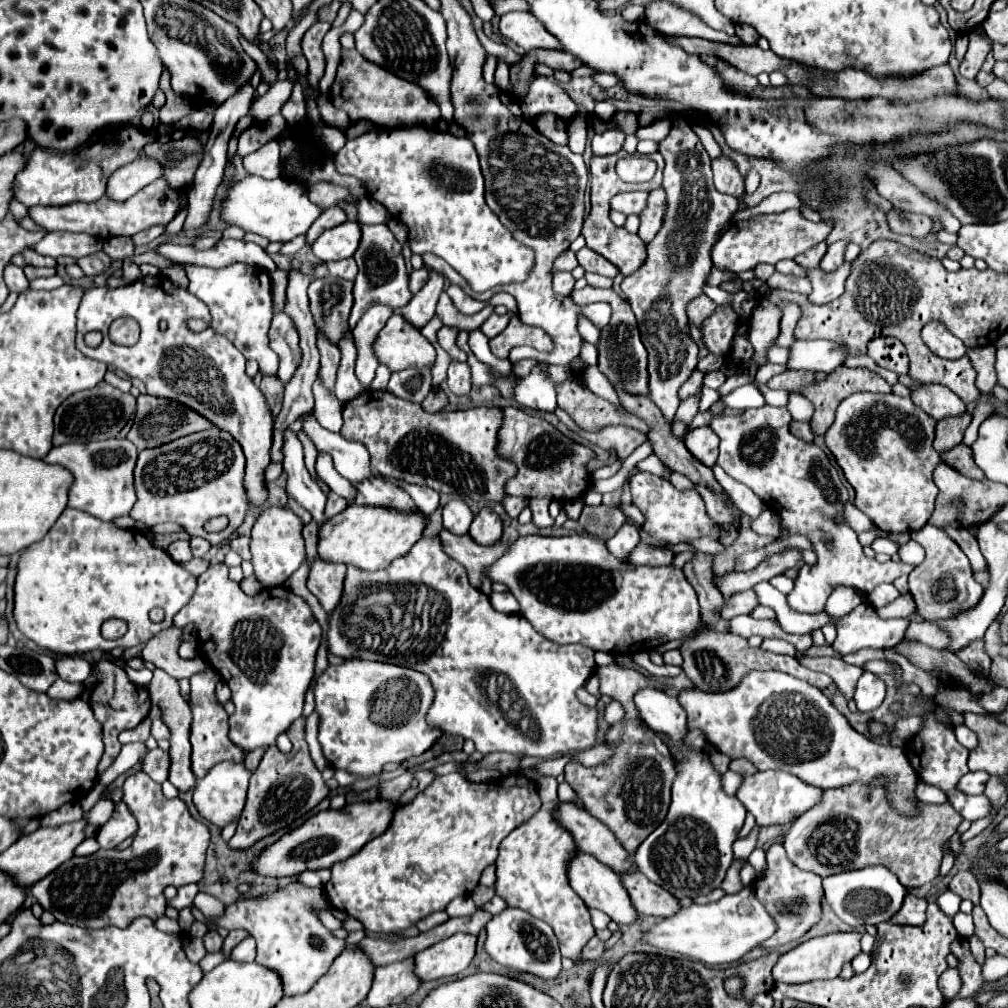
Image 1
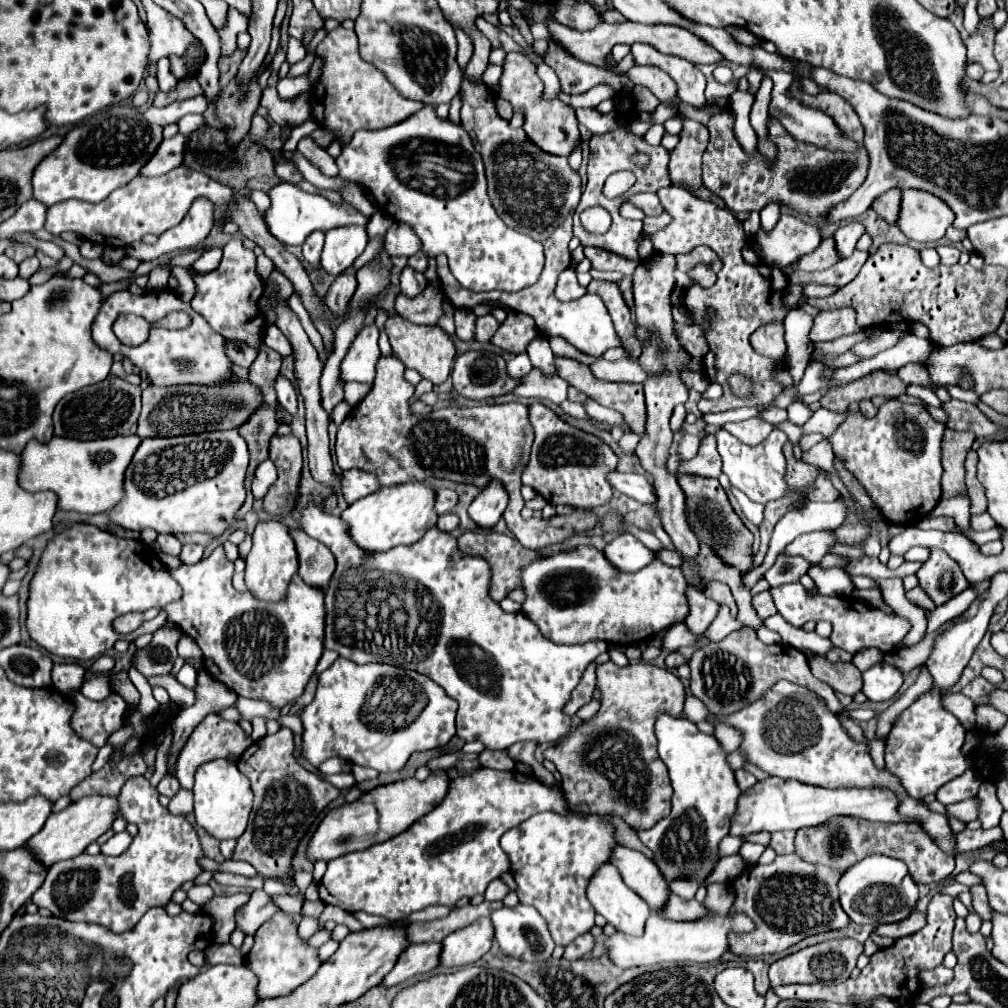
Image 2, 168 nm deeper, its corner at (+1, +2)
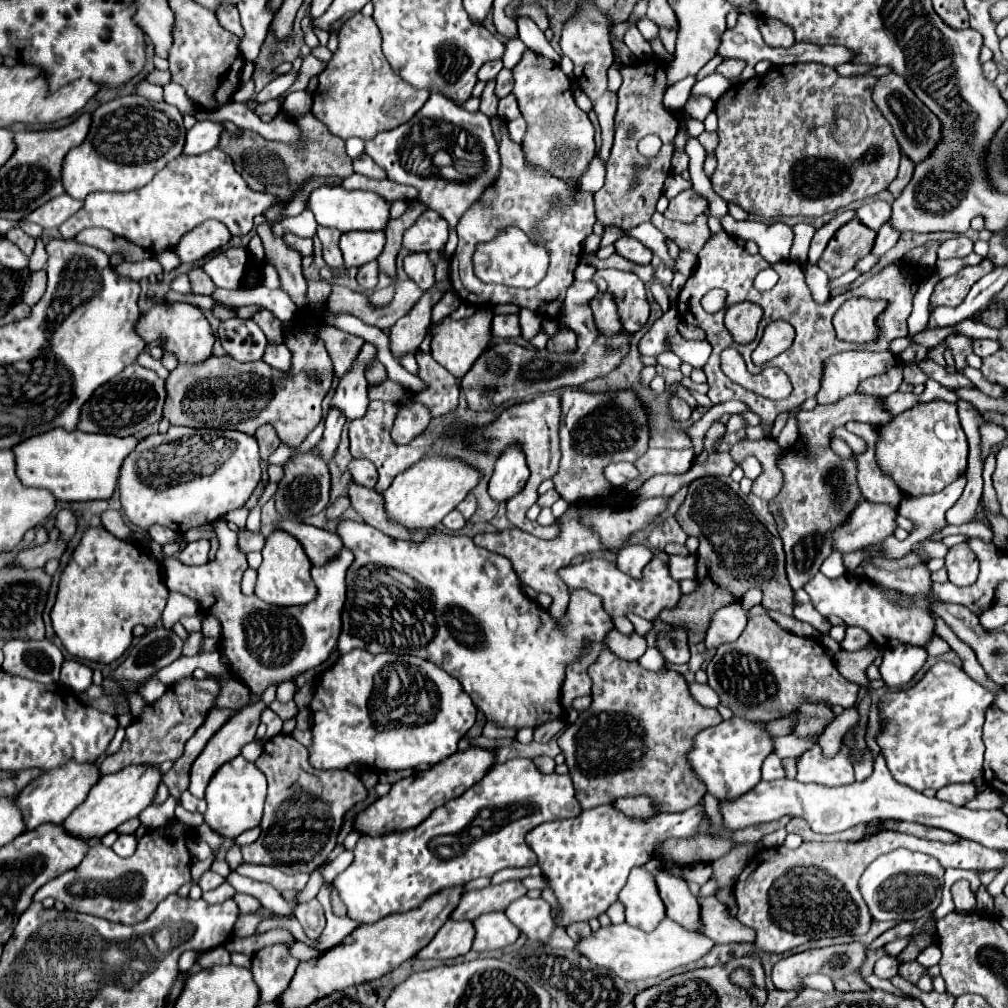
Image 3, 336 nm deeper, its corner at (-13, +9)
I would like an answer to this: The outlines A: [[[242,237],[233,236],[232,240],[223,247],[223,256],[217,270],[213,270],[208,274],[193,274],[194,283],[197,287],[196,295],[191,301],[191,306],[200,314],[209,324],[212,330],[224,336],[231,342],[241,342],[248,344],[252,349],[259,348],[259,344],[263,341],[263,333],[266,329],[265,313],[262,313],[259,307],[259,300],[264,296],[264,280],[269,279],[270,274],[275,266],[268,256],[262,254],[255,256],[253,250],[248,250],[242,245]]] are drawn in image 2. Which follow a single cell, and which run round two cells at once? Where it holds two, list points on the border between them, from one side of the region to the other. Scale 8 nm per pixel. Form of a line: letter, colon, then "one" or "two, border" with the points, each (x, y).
A: two, border (257, 256), (255, 273), (262, 281)

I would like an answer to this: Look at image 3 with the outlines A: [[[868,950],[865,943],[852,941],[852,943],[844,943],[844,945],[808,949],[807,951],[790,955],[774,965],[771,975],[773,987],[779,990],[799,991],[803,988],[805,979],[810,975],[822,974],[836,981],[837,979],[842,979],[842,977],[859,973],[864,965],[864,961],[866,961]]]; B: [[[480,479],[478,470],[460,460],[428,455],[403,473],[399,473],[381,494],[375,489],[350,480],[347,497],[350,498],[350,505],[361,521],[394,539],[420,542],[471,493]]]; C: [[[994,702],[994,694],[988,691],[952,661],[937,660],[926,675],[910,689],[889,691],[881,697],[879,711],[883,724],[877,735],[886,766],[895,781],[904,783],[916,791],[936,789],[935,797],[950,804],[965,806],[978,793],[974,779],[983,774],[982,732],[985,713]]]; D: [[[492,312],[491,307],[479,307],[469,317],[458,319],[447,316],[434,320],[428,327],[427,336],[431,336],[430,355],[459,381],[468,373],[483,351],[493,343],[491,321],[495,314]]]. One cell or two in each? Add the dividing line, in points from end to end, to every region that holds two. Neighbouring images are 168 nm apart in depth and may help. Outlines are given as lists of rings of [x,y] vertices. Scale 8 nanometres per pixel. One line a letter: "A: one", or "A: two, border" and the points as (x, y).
A: one
B: two, border (381, 494), (385, 514), (393, 522), (396, 522), (410, 532), (423, 529), (430, 530)
C: two, border (972, 782), (951, 782), (936, 789)
D: one

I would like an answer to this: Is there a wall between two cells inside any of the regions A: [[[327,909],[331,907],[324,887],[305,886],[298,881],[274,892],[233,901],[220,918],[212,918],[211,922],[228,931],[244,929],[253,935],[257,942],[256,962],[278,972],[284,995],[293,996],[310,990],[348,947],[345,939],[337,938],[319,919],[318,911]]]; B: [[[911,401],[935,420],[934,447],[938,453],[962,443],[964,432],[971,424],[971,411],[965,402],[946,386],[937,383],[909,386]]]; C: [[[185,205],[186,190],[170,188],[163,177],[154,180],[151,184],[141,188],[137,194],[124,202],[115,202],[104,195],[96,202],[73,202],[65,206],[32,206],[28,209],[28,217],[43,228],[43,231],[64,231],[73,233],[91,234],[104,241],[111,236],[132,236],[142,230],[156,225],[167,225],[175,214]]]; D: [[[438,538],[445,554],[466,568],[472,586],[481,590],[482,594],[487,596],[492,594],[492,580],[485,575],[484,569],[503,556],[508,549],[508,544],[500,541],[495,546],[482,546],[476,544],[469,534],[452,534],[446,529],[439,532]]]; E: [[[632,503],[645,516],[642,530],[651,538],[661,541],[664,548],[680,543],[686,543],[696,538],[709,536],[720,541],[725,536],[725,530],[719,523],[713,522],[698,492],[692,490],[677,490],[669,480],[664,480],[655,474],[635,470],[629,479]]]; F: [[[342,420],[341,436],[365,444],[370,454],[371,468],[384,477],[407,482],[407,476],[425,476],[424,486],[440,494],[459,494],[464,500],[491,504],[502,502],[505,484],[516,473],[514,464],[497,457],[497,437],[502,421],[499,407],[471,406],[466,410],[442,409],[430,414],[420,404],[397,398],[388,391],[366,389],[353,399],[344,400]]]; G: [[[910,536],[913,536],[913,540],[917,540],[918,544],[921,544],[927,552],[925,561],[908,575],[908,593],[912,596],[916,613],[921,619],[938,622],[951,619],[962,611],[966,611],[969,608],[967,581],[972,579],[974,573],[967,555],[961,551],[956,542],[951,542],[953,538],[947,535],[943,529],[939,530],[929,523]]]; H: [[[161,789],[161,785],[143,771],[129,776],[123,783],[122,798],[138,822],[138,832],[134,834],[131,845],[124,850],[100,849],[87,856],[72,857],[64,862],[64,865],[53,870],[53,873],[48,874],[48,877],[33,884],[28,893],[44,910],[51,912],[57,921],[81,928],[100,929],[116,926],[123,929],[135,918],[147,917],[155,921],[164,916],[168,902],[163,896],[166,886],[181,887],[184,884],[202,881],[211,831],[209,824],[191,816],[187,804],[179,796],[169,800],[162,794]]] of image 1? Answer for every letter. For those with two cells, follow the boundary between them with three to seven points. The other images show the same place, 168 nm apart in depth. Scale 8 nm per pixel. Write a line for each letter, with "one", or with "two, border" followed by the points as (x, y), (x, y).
A: one
B: two, border (967, 409), (958, 416), (945, 416), (936, 421)
C: one
D: one
E: one
F: one
G: one
H: one

